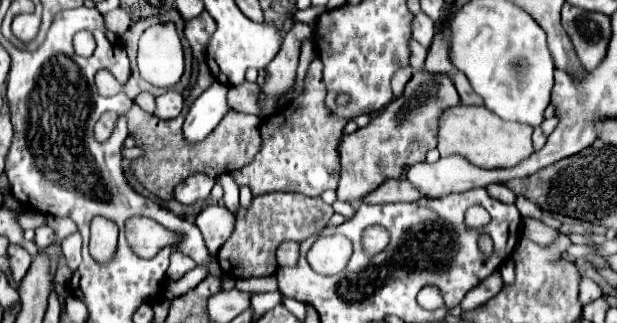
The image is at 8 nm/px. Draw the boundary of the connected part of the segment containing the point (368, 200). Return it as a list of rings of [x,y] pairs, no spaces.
[[[406,178],[402,180],[388,180],[380,188],[376,188],[372,194],[368,194],[362,202],[364,204],[380,204],[380,202],[418,202],[420,198],[426,198],[426,194],[420,194],[416,186],[412,186]]]

